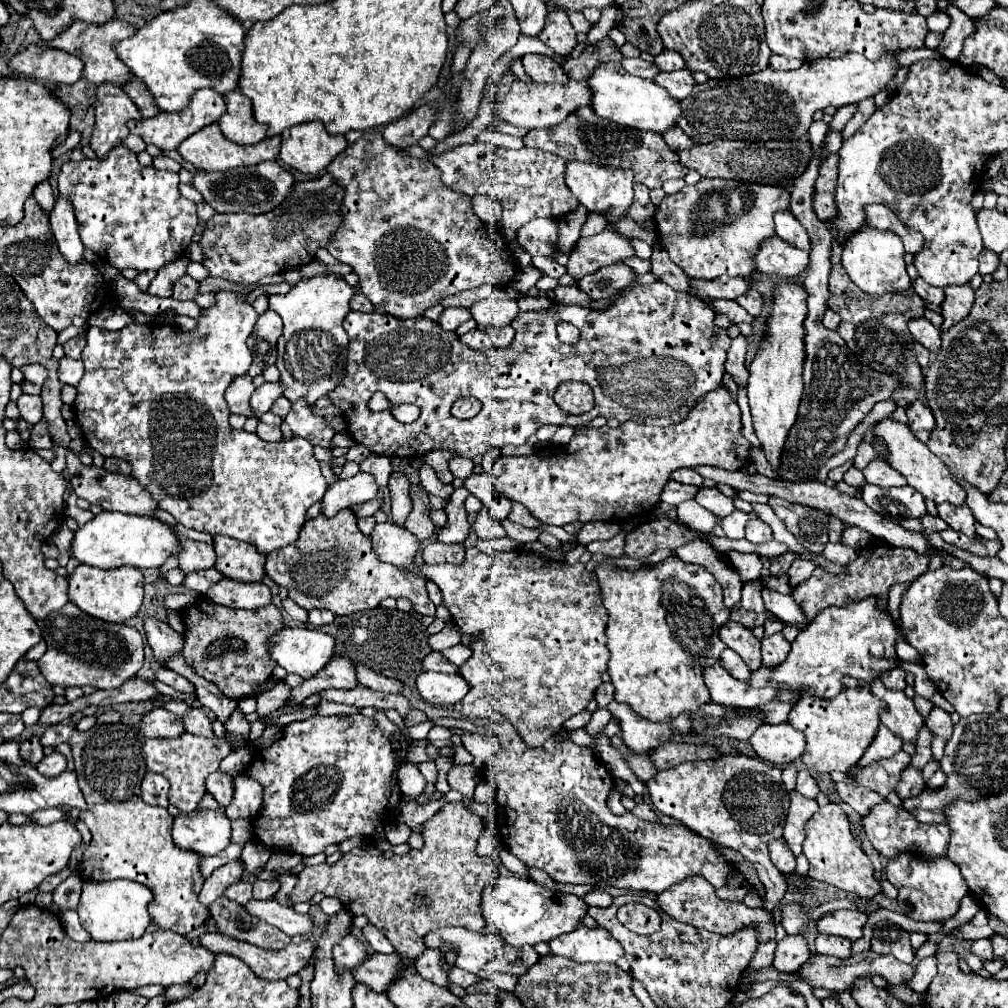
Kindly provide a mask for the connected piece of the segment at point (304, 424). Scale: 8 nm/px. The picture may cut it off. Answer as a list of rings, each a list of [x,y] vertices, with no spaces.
[[[296,402],[292,404],[288,416],[284,418],[284,422],[290,426],[294,436],[306,438],[308,442],[312,442],[312,446],[322,446],[322,448],[330,448],[332,436],[336,434],[322,416],[316,416],[310,412],[310,406],[306,406],[304,402]]]

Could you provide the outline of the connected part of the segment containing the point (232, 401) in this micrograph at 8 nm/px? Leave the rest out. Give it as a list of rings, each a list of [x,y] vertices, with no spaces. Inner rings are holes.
[[[250,376],[236,378],[230,384],[230,388],[226,390],[226,394],[224,394],[230,412],[232,414],[244,414],[244,416],[248,416],[250,410],[246,410],[246,406],[248,406],[248,400],[250,400],[252,392],[254,392],[254,384],[252,384]]]

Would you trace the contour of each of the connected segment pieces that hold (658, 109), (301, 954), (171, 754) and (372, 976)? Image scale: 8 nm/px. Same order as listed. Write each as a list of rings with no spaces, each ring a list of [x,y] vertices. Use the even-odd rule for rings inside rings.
[[[604,62],[594,70],[588,78],[588,86],[592,90],[590,108],[598,118],[606,118],[620,126],[630,126],[638,130],[654,130],[662,134],[664,130],[676,126],[680,106],[678,100],[670,98],[662,86],[654,84],[652,80],[628,76],[628,72],[618,62]]]
[[[210,932],[200,936],[200,944],[202,948],[212,950],[214,954],[226,952],[242,958],[258,976],[268,980],[278,980],[278,978],[286,980],[290,974],[298,974],[298,970],[302,970],[310,962],[314,952],[312,938],[306,938],[300,944],[288,944],[284,950],[276,950],[276,952],[256,948],[248,942],[234,940],[224,934],[210,934]]]
[[[190,732],[180,734],[178,738],[148,738],[142,746],[144,760],[150,772],[162,774],[170,782],[170,804],[180,812],[192,812],[206,792],[206,778],[218,770],[220,760],[232,752],[232,742],[228,738],[202,738]]]
[[[368,954],[366,960],[352,970],[354,980],[360,984],[366,984],[368,988],[376,992],[384,992],[386,986],[394,980],[394,974],[398,974],[398,966],[408,966],[410,962],[394,954]]]

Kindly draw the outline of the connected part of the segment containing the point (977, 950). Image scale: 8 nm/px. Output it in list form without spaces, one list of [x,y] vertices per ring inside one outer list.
[[[984,938],[984,940],[976,940],[972,942],[972,948],[970,948],[972,954],[976,954],[980,960],[990,960],[994,954],[992,954],[992,946],[990,946],[990,938]]]

